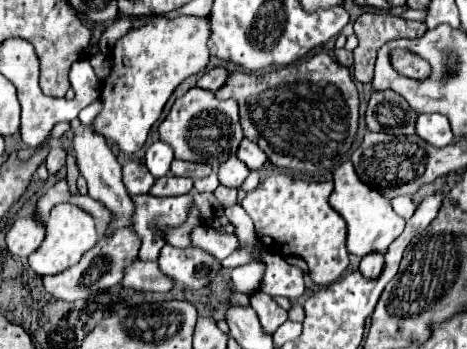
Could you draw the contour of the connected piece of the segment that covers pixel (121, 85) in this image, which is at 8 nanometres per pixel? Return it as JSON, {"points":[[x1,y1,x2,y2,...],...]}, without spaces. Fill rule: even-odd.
{"points":[[152,16,144,26,132,28,110,52,114,66,102,84,104,108,94,120,94,130,116,140,120,150,136,152,144,146,152,124,160,118,164,104,180,82,198,74,208,64,210,20,196,16,178,16,168,20]]}

